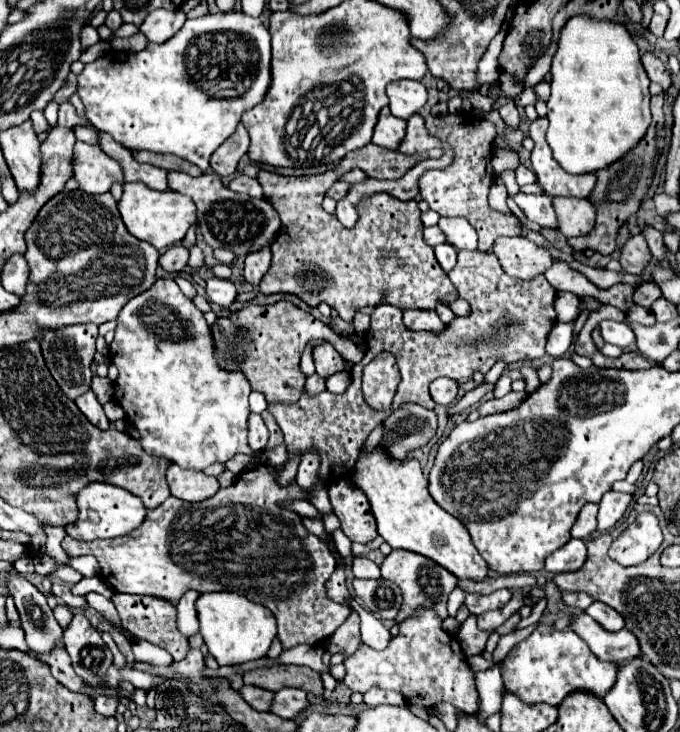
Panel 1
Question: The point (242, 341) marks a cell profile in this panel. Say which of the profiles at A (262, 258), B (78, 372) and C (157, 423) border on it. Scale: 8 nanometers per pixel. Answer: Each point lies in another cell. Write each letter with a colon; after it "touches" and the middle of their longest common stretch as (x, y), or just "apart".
A: apart
B: apart
C: touches (222, 366)

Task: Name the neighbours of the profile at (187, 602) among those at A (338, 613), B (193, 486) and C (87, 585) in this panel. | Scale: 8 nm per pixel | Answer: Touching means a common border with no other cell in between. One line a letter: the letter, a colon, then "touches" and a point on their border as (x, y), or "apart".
A: touches (185, 592)
B: apart
C: apart

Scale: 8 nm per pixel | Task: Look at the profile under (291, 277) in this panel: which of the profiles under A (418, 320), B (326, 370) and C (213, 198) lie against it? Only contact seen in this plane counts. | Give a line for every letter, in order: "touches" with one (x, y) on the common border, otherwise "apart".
A: touches (416, 308)
B: apart
C: touches (277, 212)

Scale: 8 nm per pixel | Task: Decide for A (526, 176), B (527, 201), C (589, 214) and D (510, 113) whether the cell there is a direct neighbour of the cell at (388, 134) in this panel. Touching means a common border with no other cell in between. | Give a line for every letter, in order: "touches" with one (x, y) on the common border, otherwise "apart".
A: apart
B: apart
C: apart
D: apart

